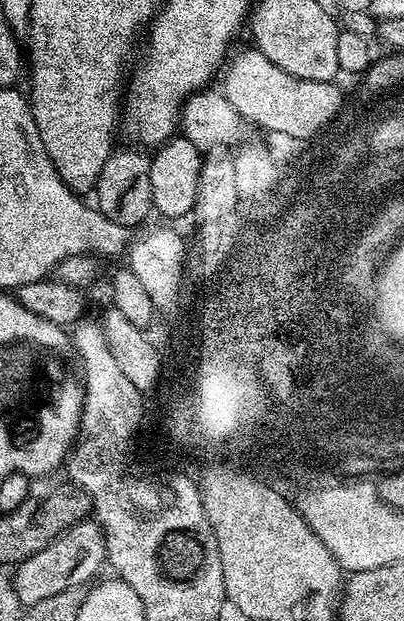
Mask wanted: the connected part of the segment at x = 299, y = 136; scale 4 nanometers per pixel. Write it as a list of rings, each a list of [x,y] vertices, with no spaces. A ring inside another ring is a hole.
[[[257,49],[236,50],[221,71],[221,93],[233,105],[240,120],[256,123],[275,135],[288,135],[293,141],[313,140],[339,114],[345,98],[334,82],[305,81],[277,69],[265,53]]]

